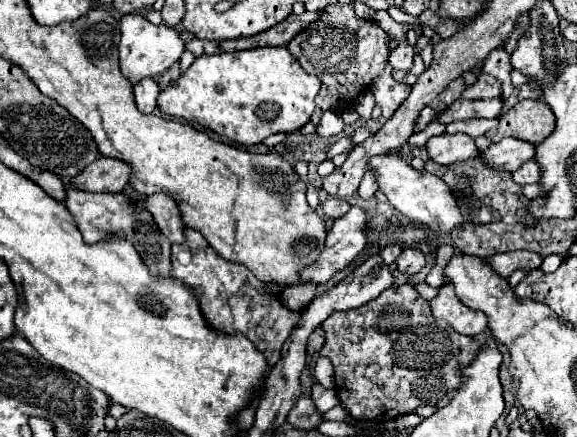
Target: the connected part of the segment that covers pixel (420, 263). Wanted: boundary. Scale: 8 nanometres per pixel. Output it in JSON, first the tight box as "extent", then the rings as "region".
{"extent":[395,247,425,273],"region":[[[405,247],[395,263],[397,263],[399,271],[417,273],[425,267],[425,253],[419,247]]]}

